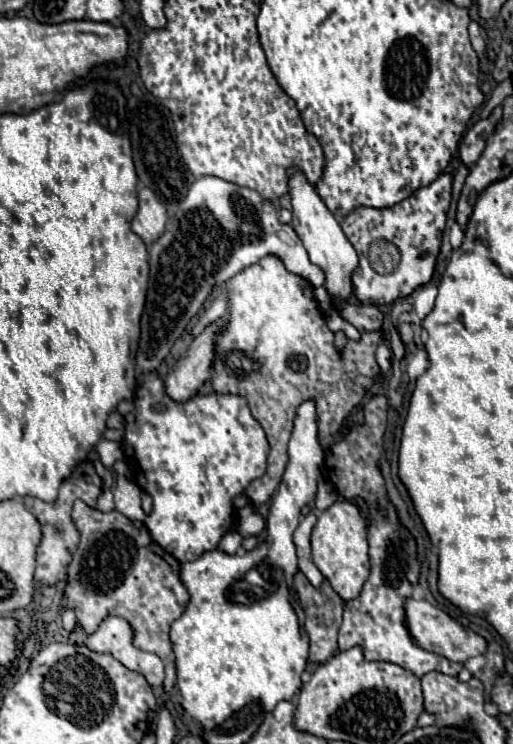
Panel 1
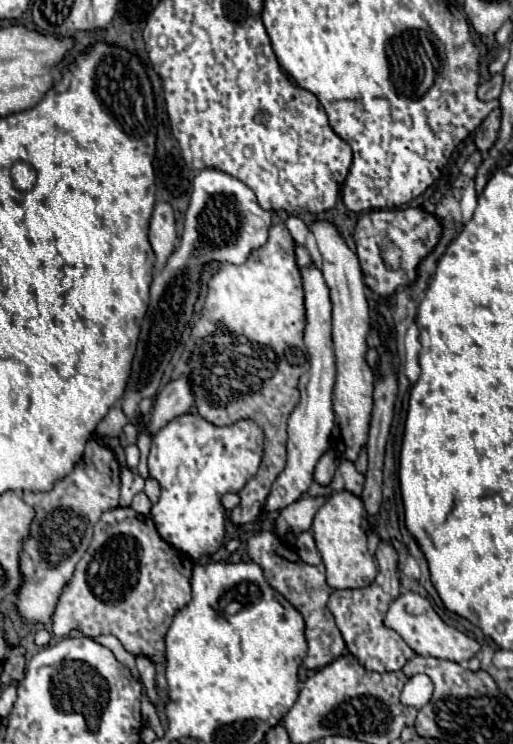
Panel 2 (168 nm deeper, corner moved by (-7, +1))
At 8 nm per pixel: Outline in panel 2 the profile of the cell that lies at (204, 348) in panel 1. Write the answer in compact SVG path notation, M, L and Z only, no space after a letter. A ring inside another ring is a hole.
M180 374L176 380L166 382L164 388L158 392L156 404L154 404L152 414L150 414L148 430L146 430L146 434L140 434L138 442L136 442L136 446L142 452L138 470L140 470L140 474L144 478L148 478L144 460L146 460L148 450L150 450L150 434L160 430L168 420L192 410L192 406L194 406L194 392L192 392L192 384L190 384L190 376L188 374Z

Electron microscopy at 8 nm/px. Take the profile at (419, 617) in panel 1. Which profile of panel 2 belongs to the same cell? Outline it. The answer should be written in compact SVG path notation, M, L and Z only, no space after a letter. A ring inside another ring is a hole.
M416 592L400 594L394 600L394 604L390 606L384 624L388 628L396 630L404 638L404 642L420 656L434 656L434 658L444 658L444 660L452 660L452 662L462 662L462 660L470 660L472 656L476 656L482 648L474 638L468 638L466 634L458 632L456 628L446 626L442 622L442 618L434 612L432 604Z

